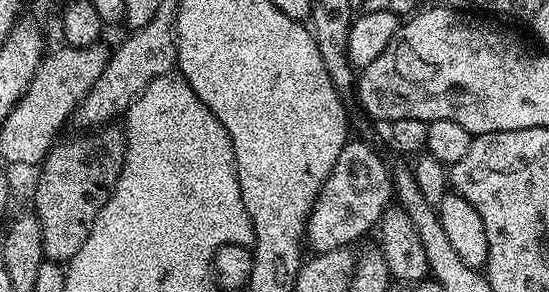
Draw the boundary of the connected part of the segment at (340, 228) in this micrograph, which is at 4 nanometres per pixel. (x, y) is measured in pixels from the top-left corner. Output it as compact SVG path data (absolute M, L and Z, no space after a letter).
M345 143L330 177L320 190L308 218L306 243L313 252L352 247L380 222L382 213L394 203L394 171L368 143Z

